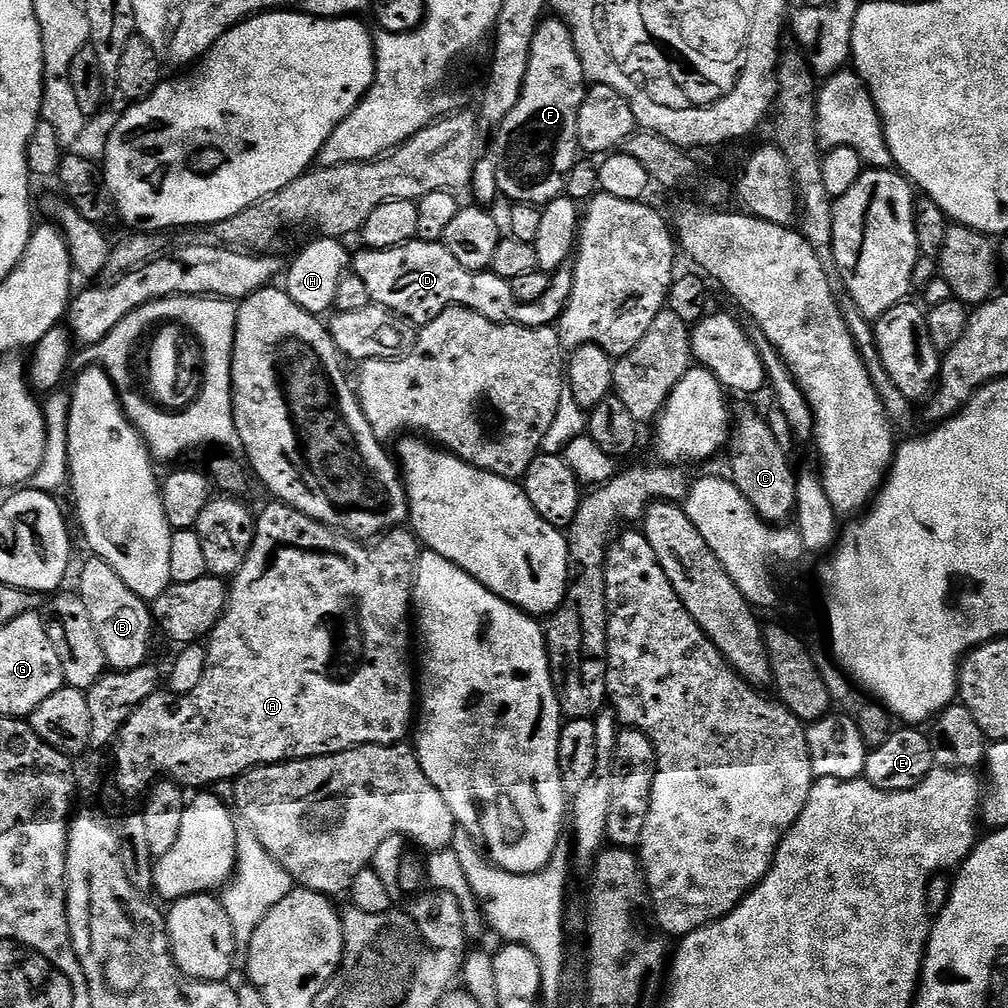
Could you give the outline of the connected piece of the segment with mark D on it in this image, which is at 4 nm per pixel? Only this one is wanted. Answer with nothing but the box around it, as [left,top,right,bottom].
[354,239,572,328]

